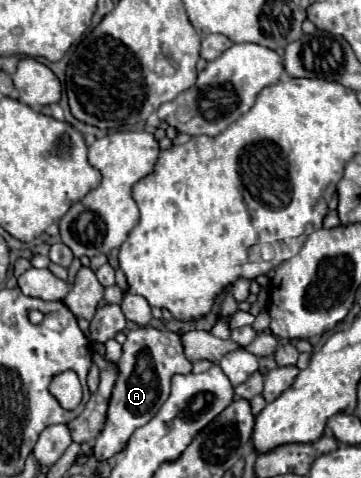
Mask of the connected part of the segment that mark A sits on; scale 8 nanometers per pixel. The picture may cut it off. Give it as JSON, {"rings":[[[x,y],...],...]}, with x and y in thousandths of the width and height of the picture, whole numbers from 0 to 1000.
{"rings":[[[382,684],[355,692],[349,718],[338,722],[338,747],[327,755],[327,793],[299,843],[294,885],[260,923],[260,956],[294,964],[332,948],[360,910],[404,889],[449,851],[471,826],[471,793],[488,780],[532,780],[532,759],[510,743],[504,709],[493,697],[438,692],[427,684]]]}

